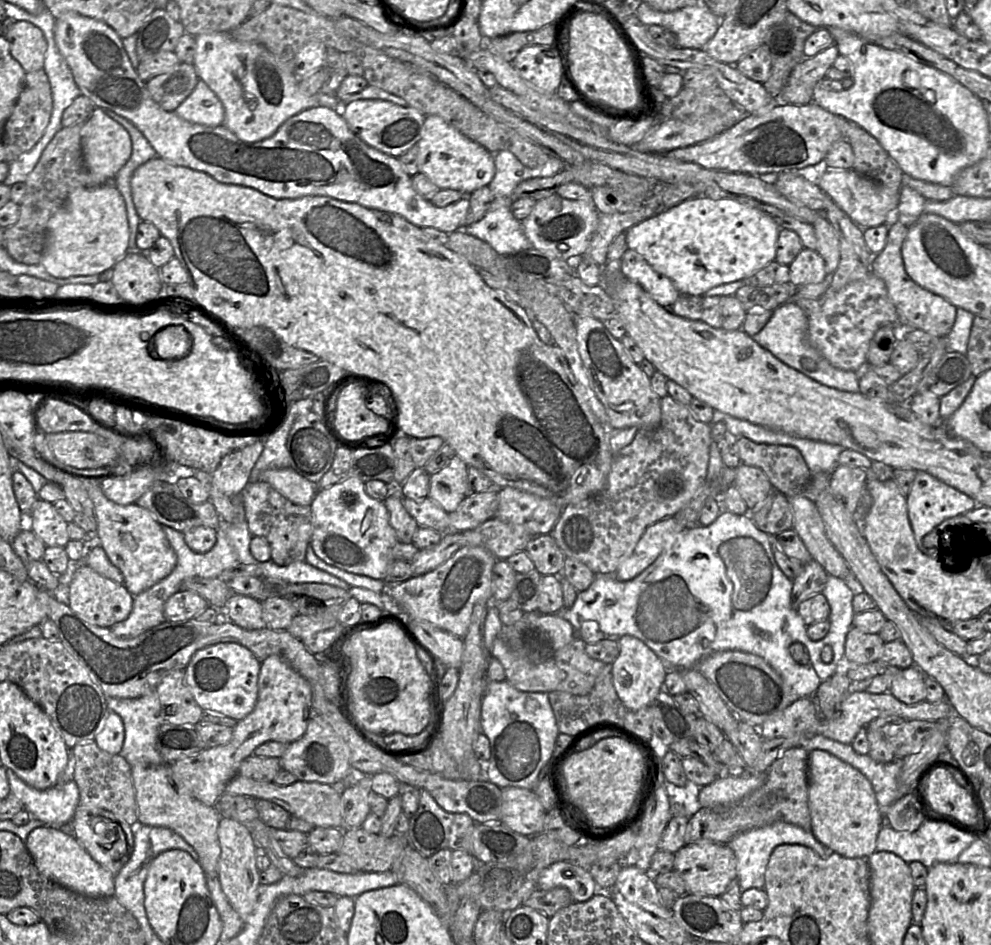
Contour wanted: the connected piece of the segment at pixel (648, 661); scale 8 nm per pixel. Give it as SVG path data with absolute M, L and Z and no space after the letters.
M631 635L617 638L619 654L610 664L613 685L617 695L628 710L640 710L662 691L668 665L641 640Z

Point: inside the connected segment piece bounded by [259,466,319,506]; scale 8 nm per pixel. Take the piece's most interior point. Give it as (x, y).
(287, 481)

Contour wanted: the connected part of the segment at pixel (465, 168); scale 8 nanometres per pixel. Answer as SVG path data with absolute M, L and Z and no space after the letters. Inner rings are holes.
M425 116L417 146L419 172L441 190L457 190L467 196L488 186L495 175L494 154L464 136L439 116Z

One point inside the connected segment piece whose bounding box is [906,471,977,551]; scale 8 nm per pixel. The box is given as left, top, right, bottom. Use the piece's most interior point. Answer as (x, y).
(930, 501)

